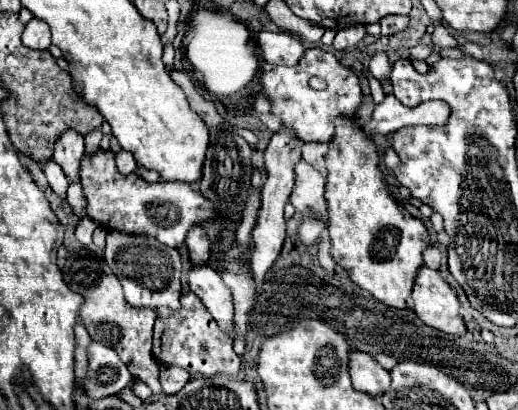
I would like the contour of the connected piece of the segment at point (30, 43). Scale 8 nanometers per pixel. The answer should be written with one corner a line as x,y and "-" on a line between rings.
31,19
27,25
25,25
25,31
21,35
21,43
29,49
49,49
51,45
51,29
45,21
41,19

